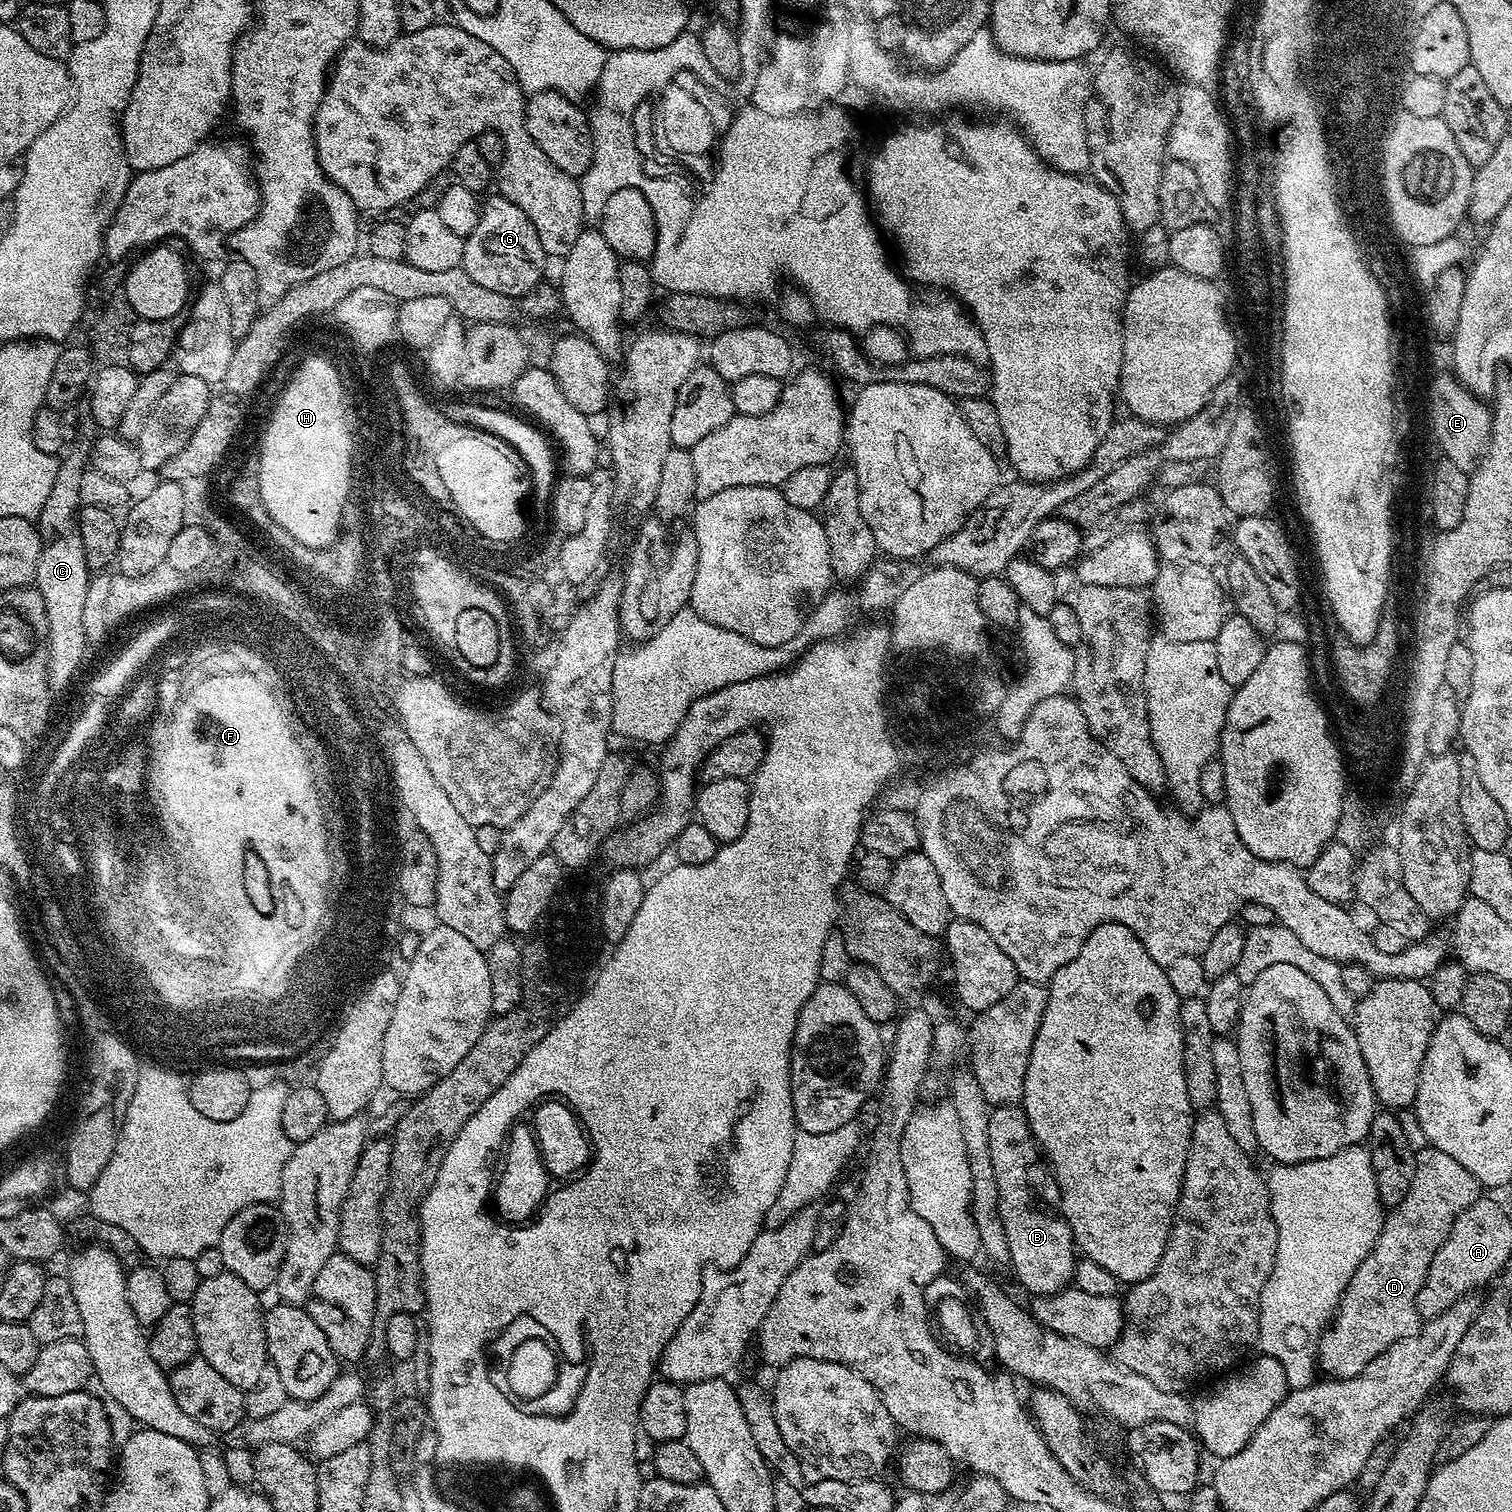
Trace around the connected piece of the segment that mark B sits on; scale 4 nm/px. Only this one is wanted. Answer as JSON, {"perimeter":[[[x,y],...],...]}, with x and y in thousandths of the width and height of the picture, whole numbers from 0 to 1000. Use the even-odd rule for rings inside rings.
{"perimeter":[[[671,730],[657,732],[655,737],[655,767],[660,782],[660,803],[663,803],[663,813],[665,813],[665,821],[668,824],[667,833],[668,839],[669,839],[670,843],[672,843],[673,848],[679,854],[683,854],[683,858],[696,857],[698,854],[702,854],[710,849],[713,826],[706,808],[696,797],[696,800],[685,786],[685,780],[683,777],[685,775],[685,769],[689,767],[689,763],[681,747],[681,742],[679,739],[677,732]]]}

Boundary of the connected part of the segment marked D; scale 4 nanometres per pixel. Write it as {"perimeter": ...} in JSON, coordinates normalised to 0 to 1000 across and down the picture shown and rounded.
{"perimeter":[[[948,759],[940,759],[937,763],[935,782],[930,792],[915,805],[915,813],[909,821],[906,829],[896,840],[883,868],[873,885],[872,905],[876,911],[890,913],[900,910],[906,901],[922,888],[933,885],[940,875],[938,869],[938,853],[943,848],[943,840],[948,829],[956,821],[959,811],[973,796],[980,791],[980,784],[970,774]]]}

